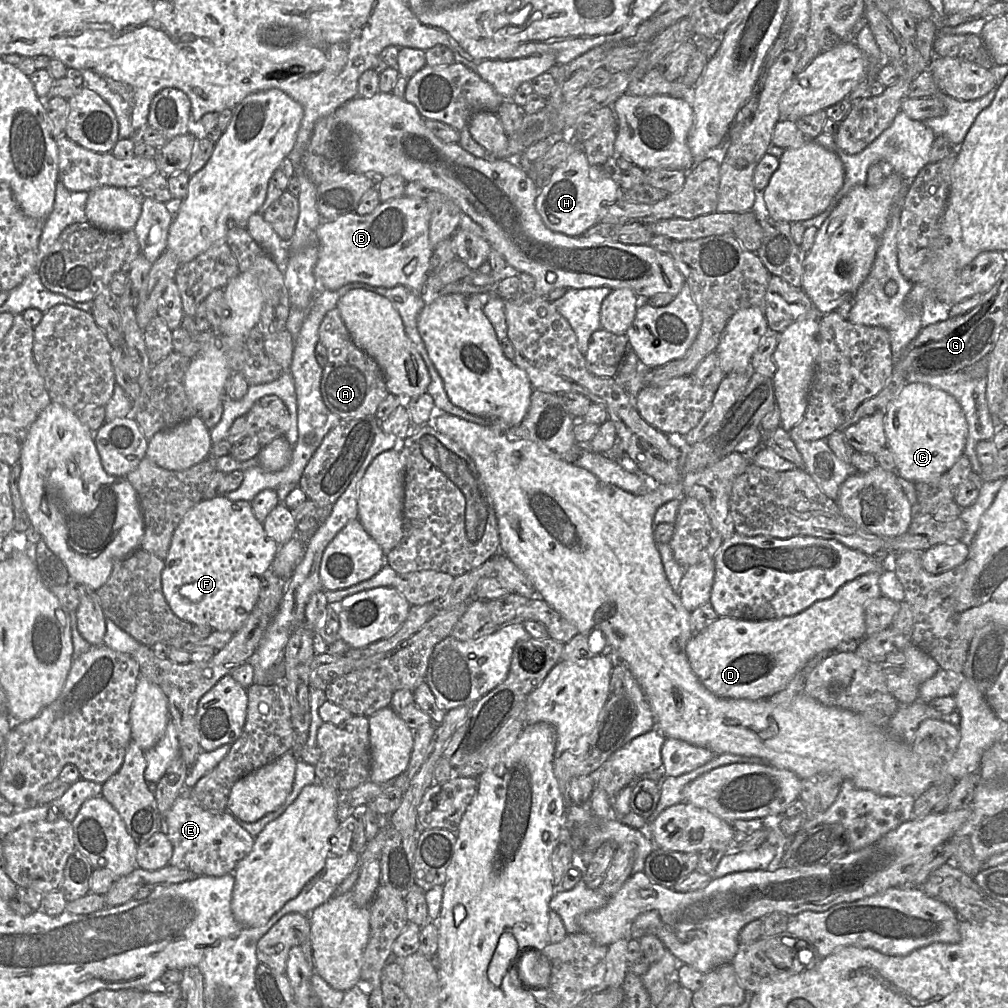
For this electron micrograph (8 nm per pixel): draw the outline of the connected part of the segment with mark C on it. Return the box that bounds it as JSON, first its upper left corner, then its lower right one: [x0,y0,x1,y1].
[884,383,968,482]

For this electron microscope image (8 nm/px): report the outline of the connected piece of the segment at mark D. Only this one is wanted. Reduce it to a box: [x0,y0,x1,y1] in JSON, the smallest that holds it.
[686,571,882,700]

